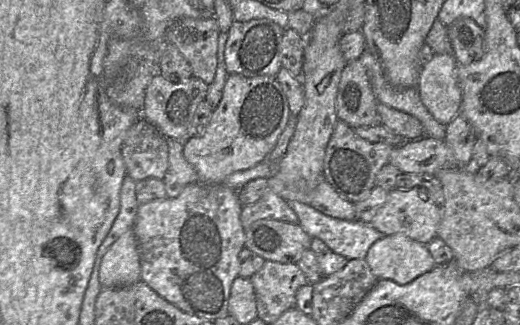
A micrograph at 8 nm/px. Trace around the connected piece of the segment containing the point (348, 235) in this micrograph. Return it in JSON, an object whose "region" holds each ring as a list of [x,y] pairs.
{"region":[[[292,201],[289,205],[307,234],[320,238],[348,260],[365,258],[371,246],[385,236],[371,223],[334,218],[303,202]]]}

